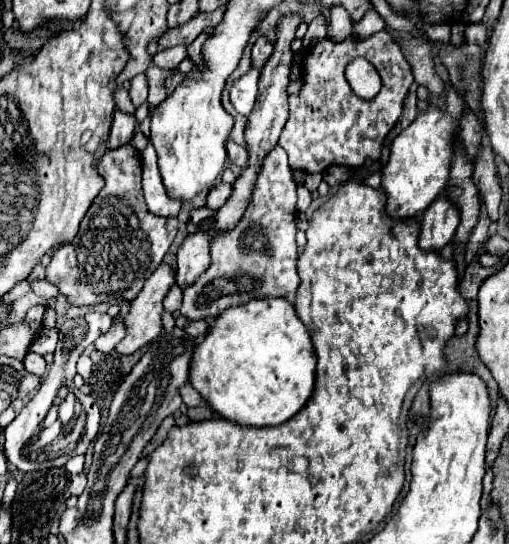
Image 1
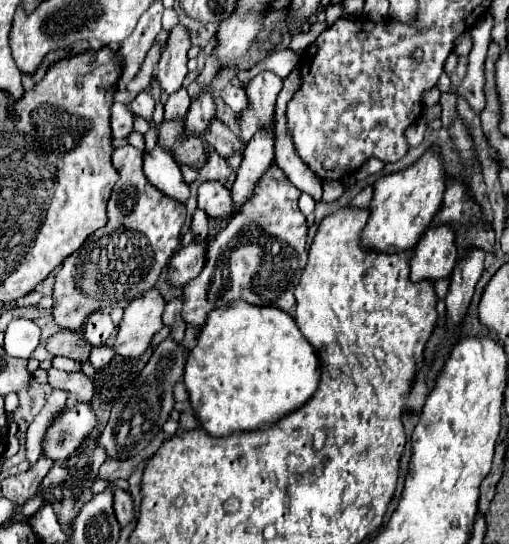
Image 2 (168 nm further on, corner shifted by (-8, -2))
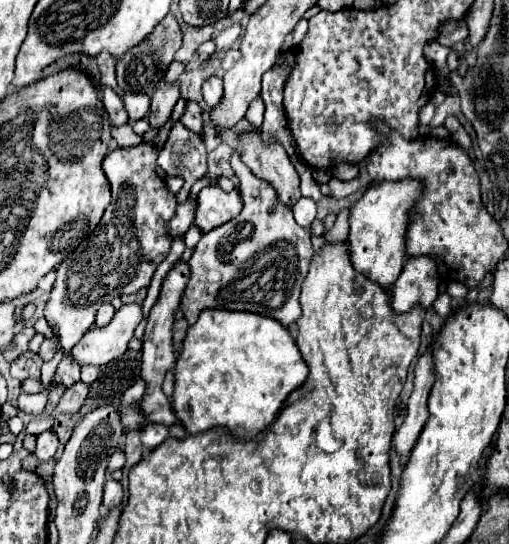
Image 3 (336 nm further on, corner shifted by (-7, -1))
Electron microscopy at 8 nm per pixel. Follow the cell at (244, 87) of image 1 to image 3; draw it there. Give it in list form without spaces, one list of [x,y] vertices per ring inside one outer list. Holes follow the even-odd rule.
[[[209,76],[209,78],[203,82],[201,94],[203,94],[203,100],[205,100],[211,108],[213,108],[215,104],[219,104],[219,100],[221,100],[221,96],[223,96],[223,84],[221,84],[221,78]]]

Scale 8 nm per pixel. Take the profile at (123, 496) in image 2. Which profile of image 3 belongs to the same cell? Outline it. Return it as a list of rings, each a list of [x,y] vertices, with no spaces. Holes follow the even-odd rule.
[[[109,478],[107,484],[105,484],[105,494],[103,494],[103,508],[105,510],[111,510],[115,506],[119,506],[123,500],[123,486],[121,482]]]

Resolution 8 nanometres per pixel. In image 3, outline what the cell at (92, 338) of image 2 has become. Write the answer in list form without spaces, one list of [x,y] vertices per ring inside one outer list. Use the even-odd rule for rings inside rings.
[[[103,304],[103,306],[97,310],[97,320],[95,320],[95,324],[97,324],[97,326],[107,324],[107,322],[113,318],[113,314],[115,314],[115,308],[113,308],[111,304]]]

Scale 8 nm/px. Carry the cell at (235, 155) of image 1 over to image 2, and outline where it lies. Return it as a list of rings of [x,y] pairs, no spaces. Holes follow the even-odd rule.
[[[216,119],[212,121],[212,129],[210,129],[206,141],[210,141],[214,151],[222,157],[230,157],[234,153],[244,153],[244,149],[246,149],[246,145],[222,121],[216,121]]]

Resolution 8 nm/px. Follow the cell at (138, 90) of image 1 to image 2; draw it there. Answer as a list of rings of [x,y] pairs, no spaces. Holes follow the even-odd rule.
[[[142,91],[132,103],[130,103],[130,109],[134,115],[142,115],[146,117],[148,121],[152,119],[152,111],[154,111],[154,99],[150,95],[150,91]]]

